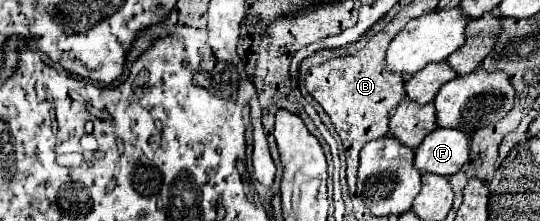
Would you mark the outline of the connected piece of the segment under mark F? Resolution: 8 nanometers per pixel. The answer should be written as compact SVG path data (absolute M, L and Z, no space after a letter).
M437 128L415 148L415 168L439 176L451 176L469 160L469 138L461 130Z

